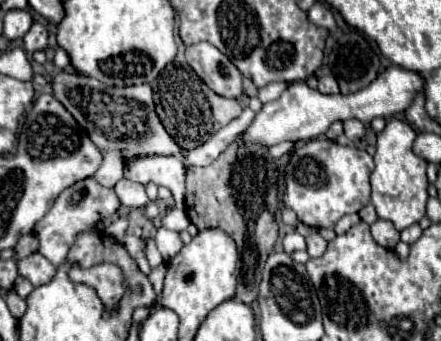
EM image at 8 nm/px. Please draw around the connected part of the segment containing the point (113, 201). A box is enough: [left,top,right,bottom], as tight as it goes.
[34,178,120,266]

